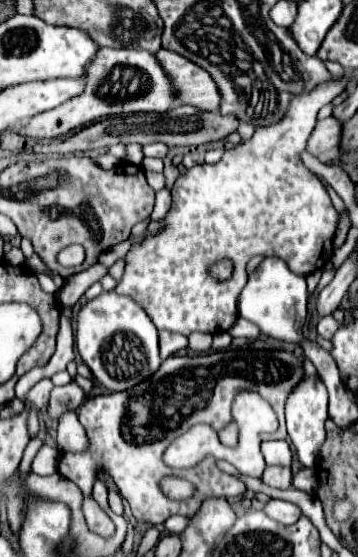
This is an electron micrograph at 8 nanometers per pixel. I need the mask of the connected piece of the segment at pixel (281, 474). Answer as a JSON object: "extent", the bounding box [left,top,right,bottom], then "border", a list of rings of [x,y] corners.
{"extent":[261,466,291,490],"border":[[[267,466],[261,480],[273,488],[287,490],[291,486],[291,468],[287,466]]]}

